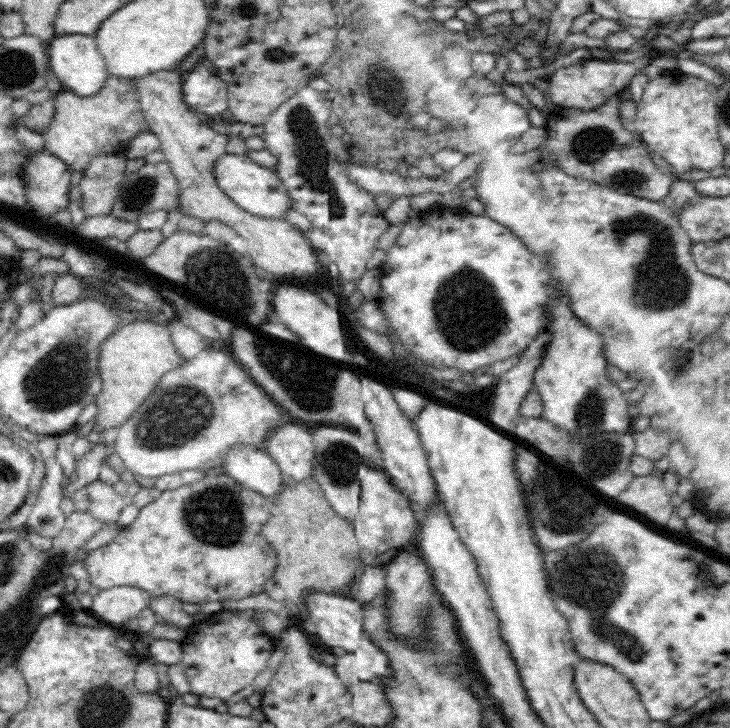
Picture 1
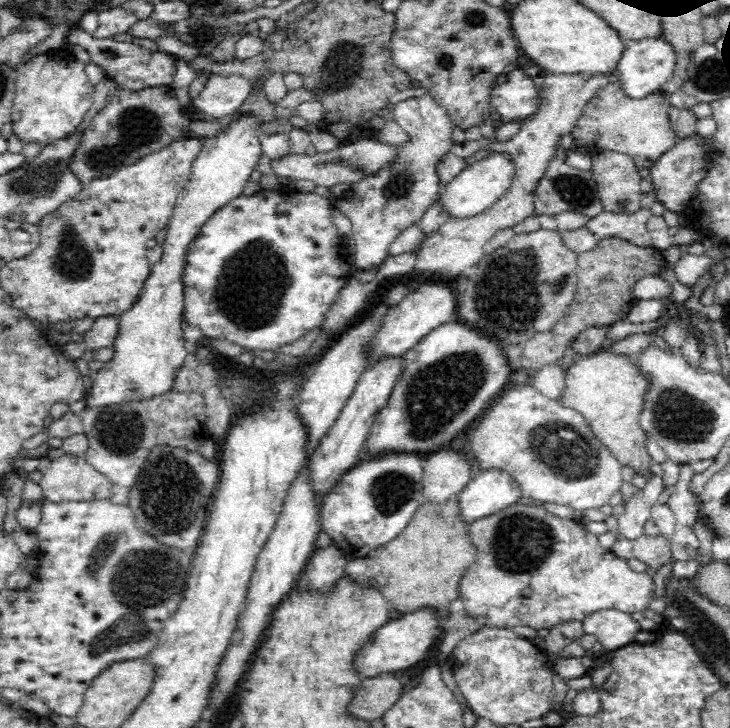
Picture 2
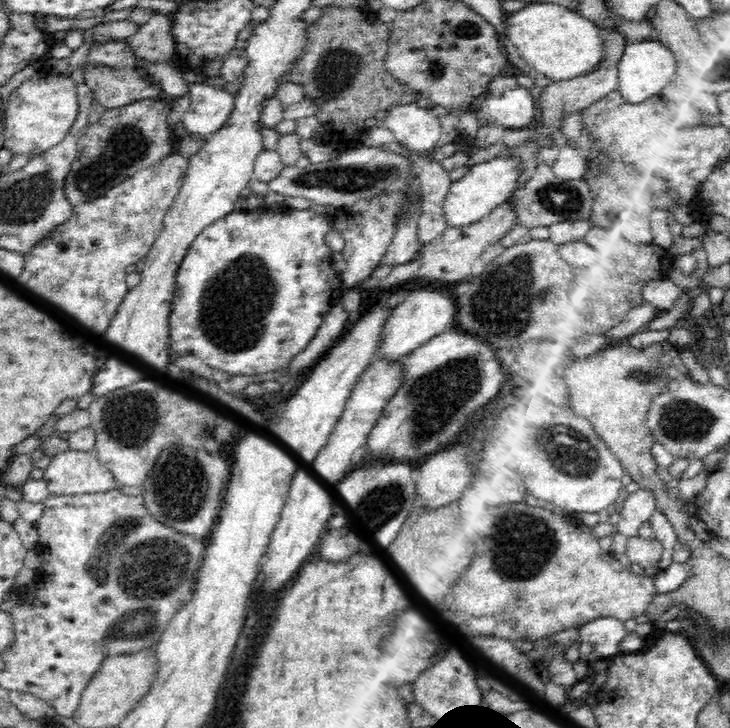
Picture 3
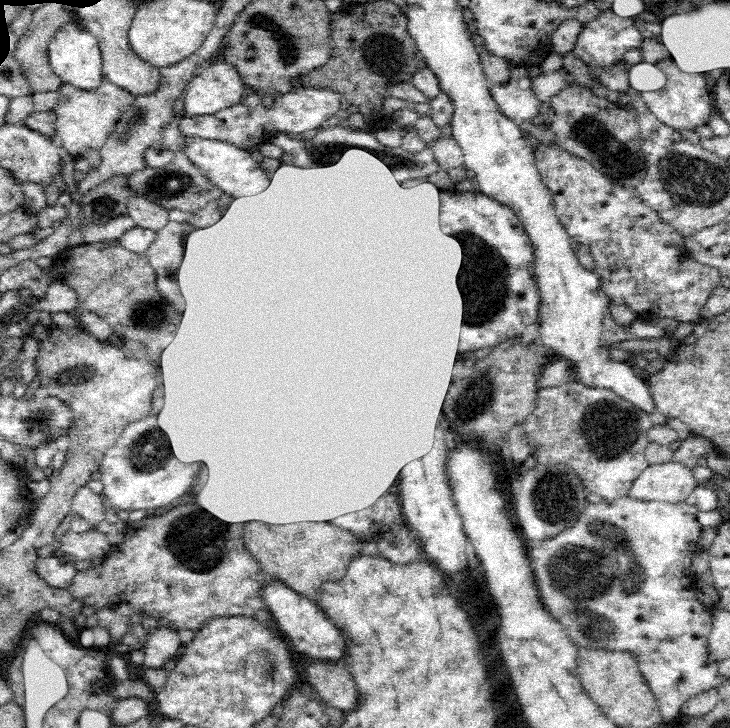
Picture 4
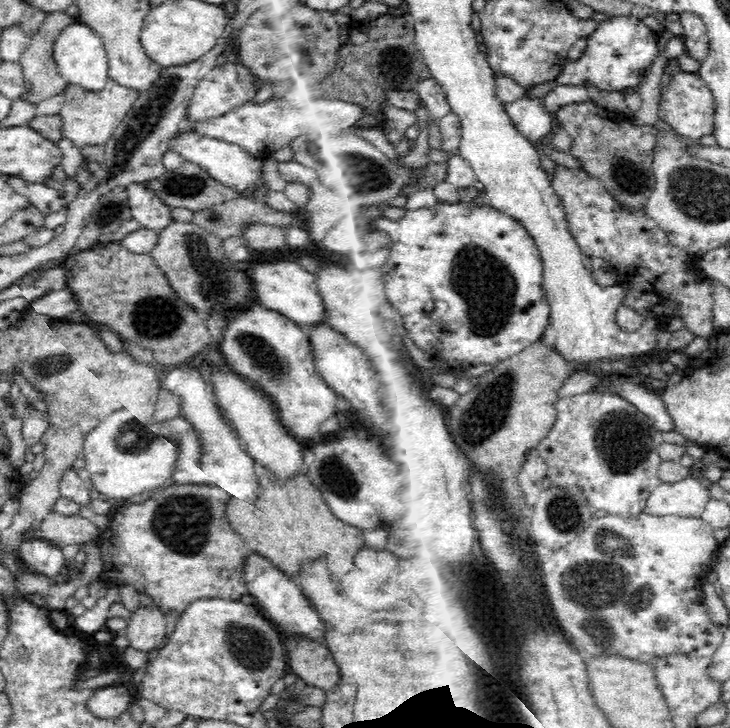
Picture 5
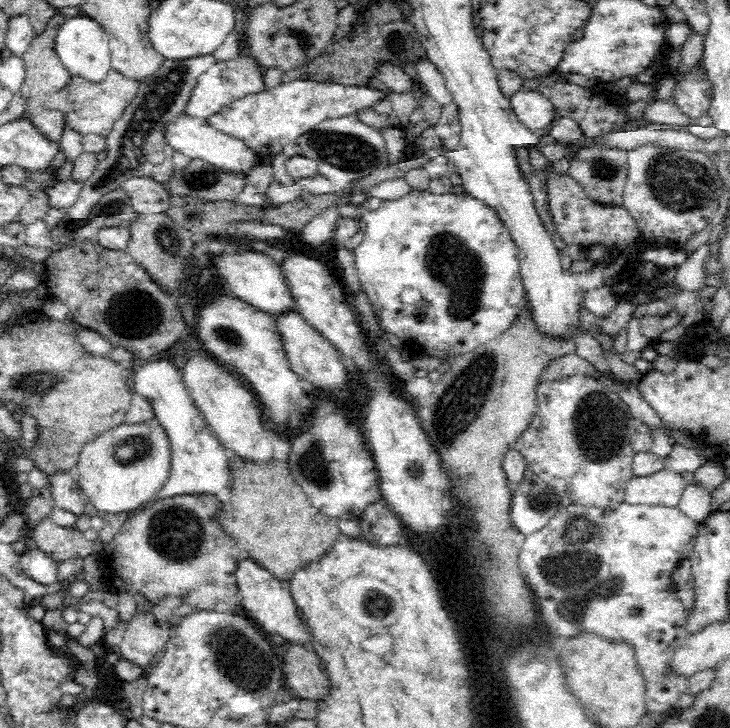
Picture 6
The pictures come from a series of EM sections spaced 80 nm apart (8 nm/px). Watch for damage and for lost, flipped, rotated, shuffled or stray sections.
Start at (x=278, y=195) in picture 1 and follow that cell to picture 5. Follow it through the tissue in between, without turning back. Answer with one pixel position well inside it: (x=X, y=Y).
(x=227, y=165)

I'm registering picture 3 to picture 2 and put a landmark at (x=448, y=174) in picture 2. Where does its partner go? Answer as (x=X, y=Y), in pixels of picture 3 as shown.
(x=438, y=188)

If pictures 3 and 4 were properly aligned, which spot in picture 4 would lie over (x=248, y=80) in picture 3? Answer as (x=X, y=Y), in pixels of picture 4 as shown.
(x=472, y=67)

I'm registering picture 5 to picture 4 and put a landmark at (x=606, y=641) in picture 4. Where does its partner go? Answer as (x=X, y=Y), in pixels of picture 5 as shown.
(x=618, y=655)

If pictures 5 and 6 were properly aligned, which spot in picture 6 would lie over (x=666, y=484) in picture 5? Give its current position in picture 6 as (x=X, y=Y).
(x=641, y=471)

